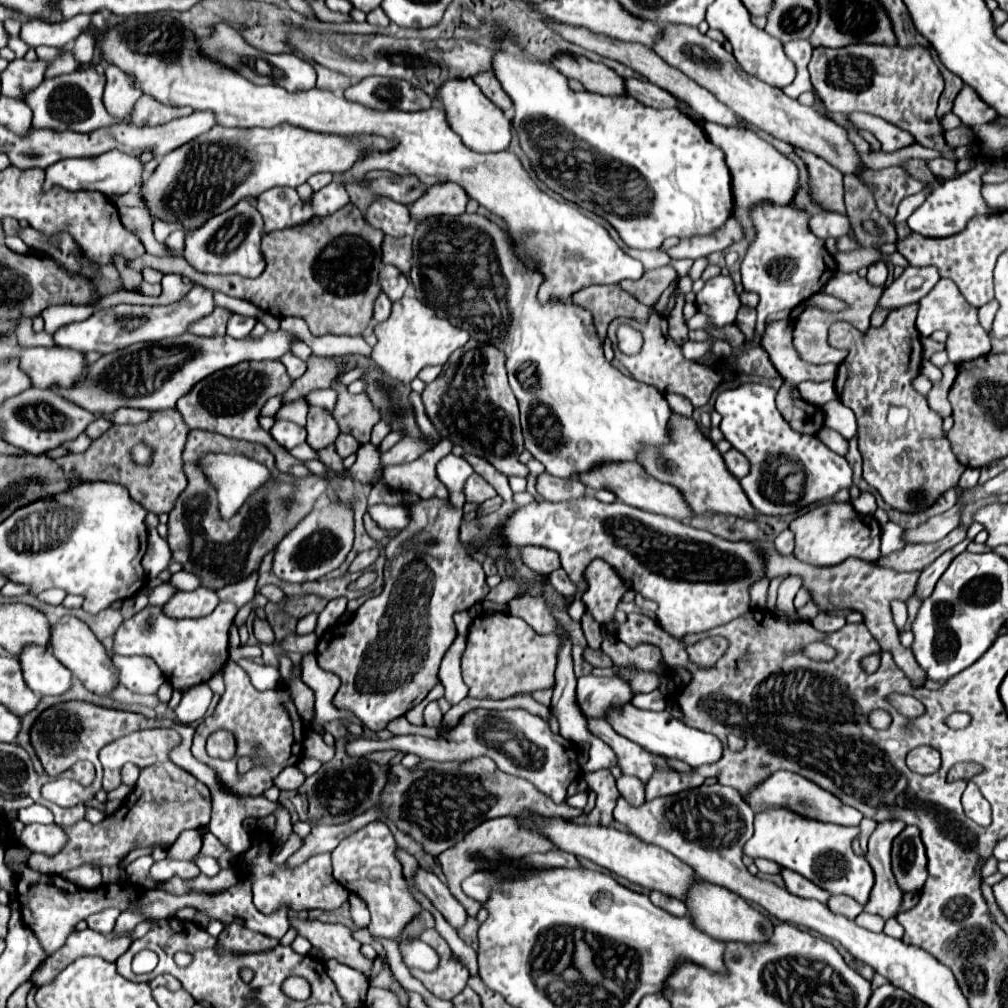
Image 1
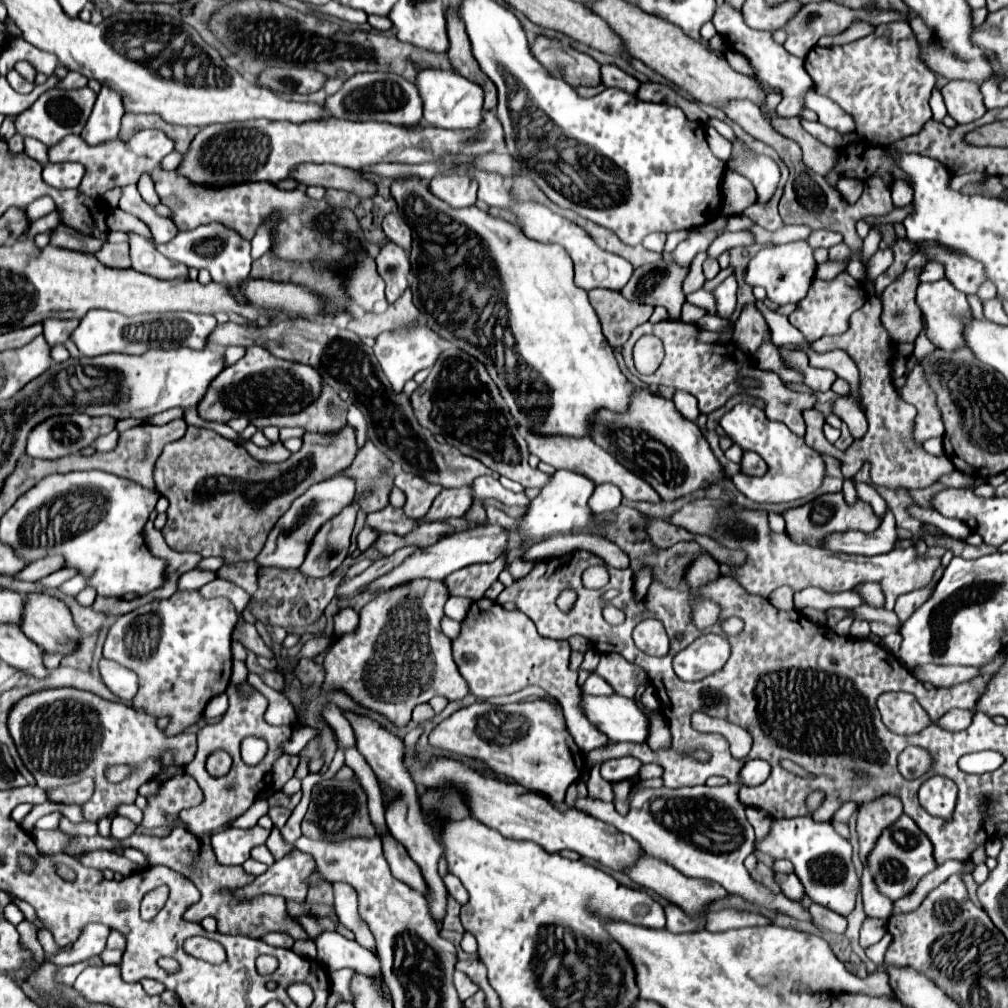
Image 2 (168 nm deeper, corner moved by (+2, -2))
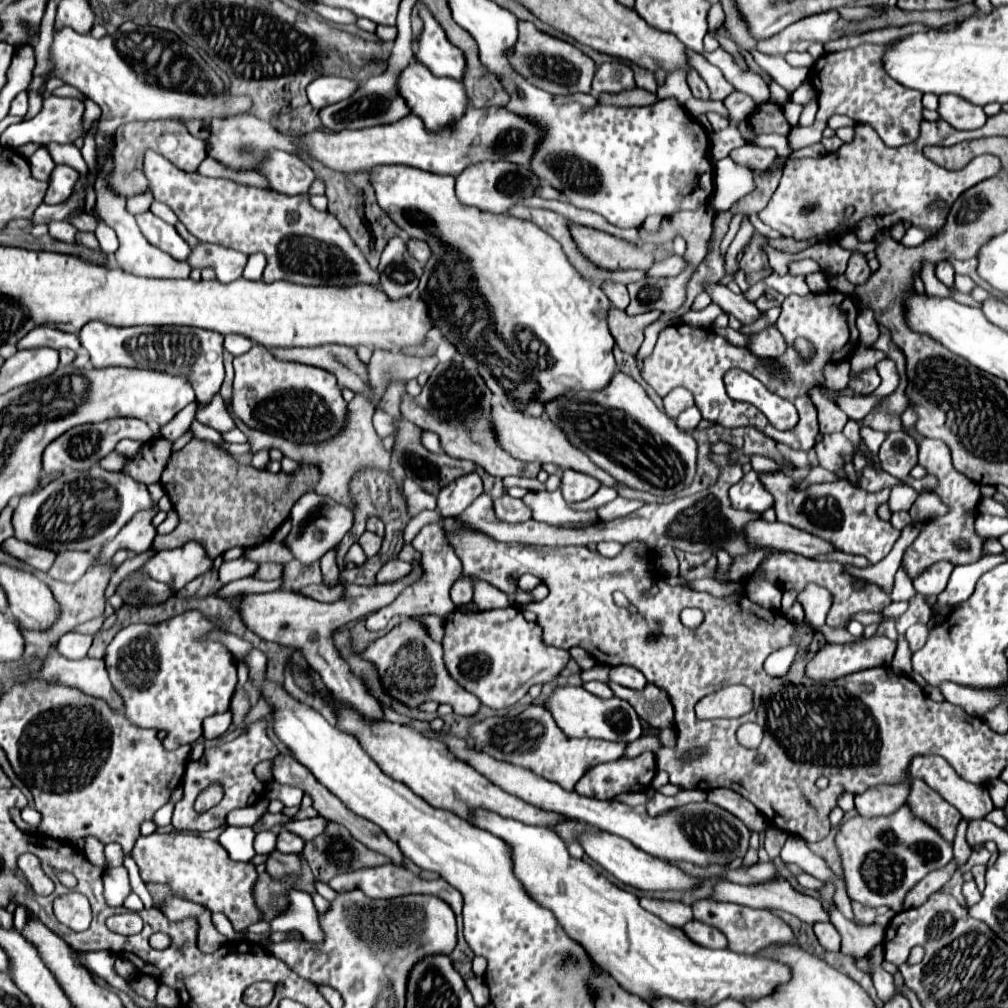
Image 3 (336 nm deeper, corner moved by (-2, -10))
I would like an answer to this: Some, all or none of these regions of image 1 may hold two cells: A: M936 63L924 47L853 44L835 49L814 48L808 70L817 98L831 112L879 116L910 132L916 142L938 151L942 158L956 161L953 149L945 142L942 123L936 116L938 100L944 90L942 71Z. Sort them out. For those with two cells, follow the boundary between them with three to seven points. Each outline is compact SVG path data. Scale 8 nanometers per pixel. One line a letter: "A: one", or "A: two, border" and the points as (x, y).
A: one

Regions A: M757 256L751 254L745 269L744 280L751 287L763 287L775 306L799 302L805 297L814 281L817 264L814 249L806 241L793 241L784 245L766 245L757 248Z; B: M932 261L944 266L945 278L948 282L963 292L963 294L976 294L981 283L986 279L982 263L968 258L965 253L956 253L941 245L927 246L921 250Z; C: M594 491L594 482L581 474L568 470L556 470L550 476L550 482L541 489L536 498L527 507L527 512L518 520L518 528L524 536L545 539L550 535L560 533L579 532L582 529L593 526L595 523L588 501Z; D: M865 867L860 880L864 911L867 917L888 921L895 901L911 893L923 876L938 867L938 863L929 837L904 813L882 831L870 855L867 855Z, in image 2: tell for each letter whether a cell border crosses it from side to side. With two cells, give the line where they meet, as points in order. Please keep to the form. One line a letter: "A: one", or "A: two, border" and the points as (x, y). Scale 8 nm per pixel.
A: one
B: one
C: one
D: two, border (866, 867), (874, 886), (893, 903)

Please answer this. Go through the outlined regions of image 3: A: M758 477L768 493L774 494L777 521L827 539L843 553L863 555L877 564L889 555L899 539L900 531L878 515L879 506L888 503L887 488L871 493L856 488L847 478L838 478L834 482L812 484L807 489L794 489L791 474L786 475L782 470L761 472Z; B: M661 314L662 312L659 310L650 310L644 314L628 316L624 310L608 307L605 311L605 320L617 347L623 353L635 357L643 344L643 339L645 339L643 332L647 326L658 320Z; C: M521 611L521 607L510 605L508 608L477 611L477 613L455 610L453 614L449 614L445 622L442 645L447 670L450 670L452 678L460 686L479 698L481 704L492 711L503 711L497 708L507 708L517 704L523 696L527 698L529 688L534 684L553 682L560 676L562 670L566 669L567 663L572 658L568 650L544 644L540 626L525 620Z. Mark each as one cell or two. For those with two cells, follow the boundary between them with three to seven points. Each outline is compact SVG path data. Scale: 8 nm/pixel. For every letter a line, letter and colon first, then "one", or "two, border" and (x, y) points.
A: one
B: one
C: one

